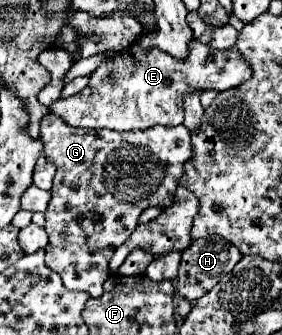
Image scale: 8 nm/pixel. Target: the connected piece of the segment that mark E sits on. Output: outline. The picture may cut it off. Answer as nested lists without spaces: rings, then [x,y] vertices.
[[[196,39],[188,43],[188,57],[184,61],[160,51],[158,47],[142,49],[132,41],[124,51],[104,57],[98,69],[92,71],[88,85],[66,99],[50,105],[50,111],[62,117],[72,127],[96,127],[112,131],[150,129],[154,125],[180,125],[184,121],[184,97],[194,91],[226,91],[238,87],[252,77],[250,65],[238,55],[236,47],[218,51]]]

